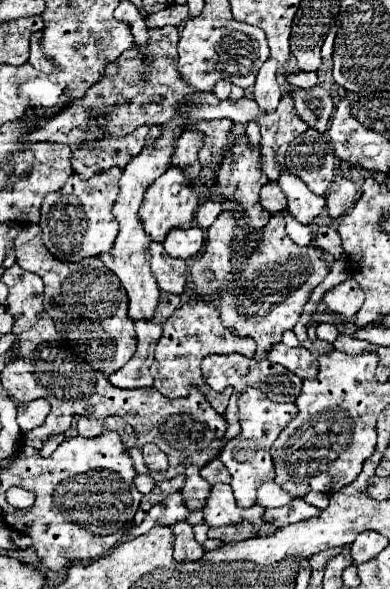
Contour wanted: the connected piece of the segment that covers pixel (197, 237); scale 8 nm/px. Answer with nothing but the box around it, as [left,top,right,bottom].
[164,228,204,260]

